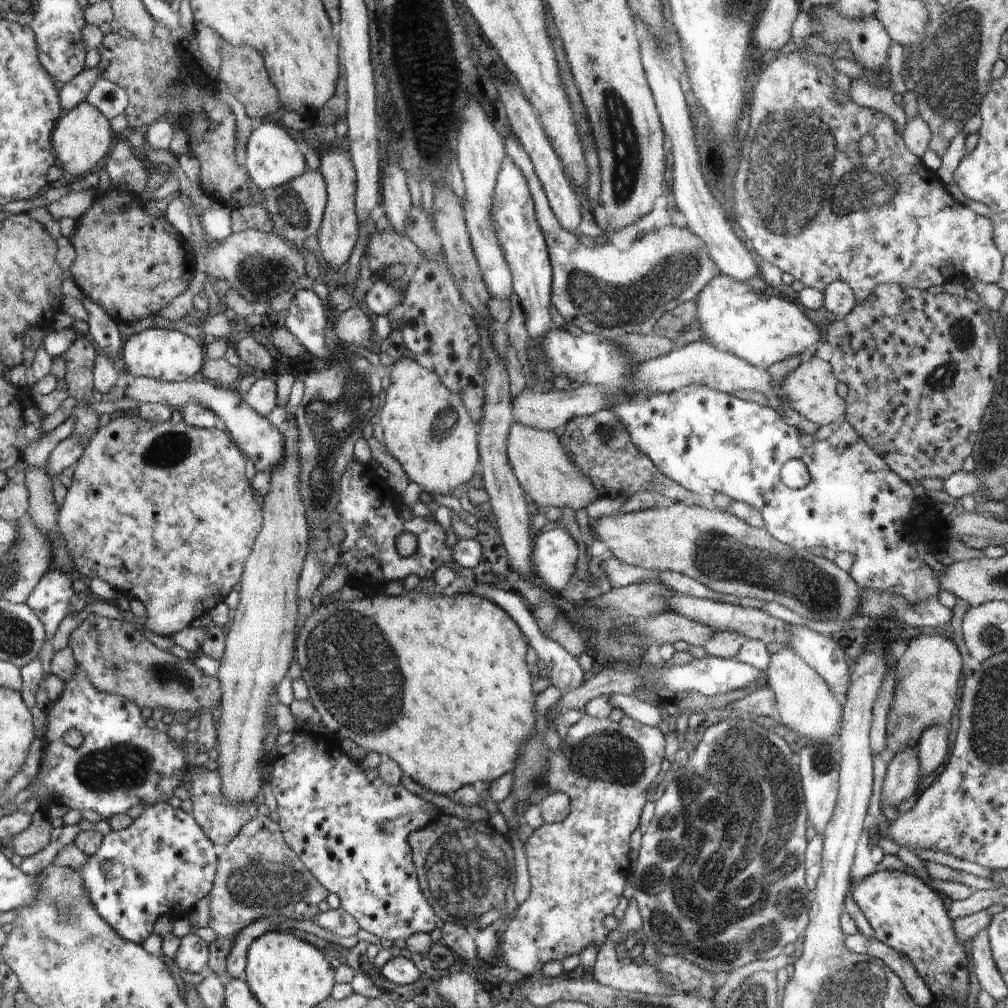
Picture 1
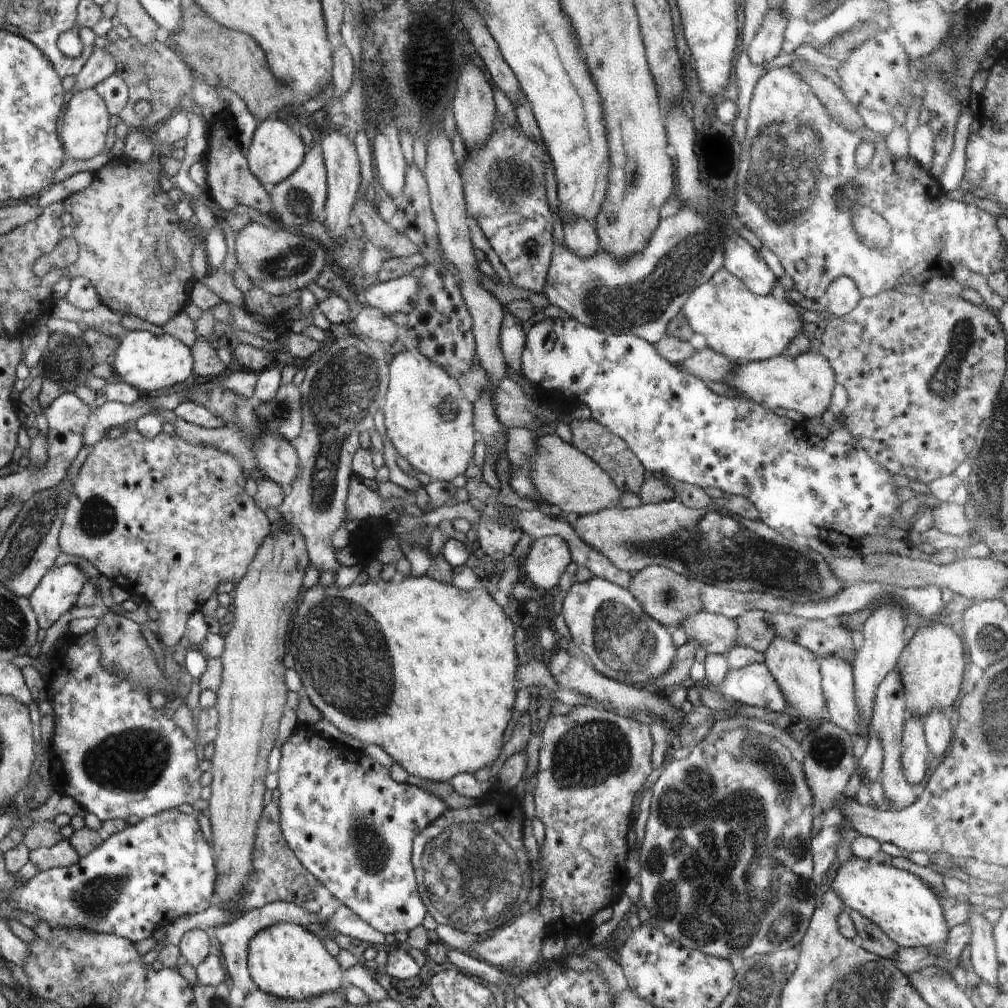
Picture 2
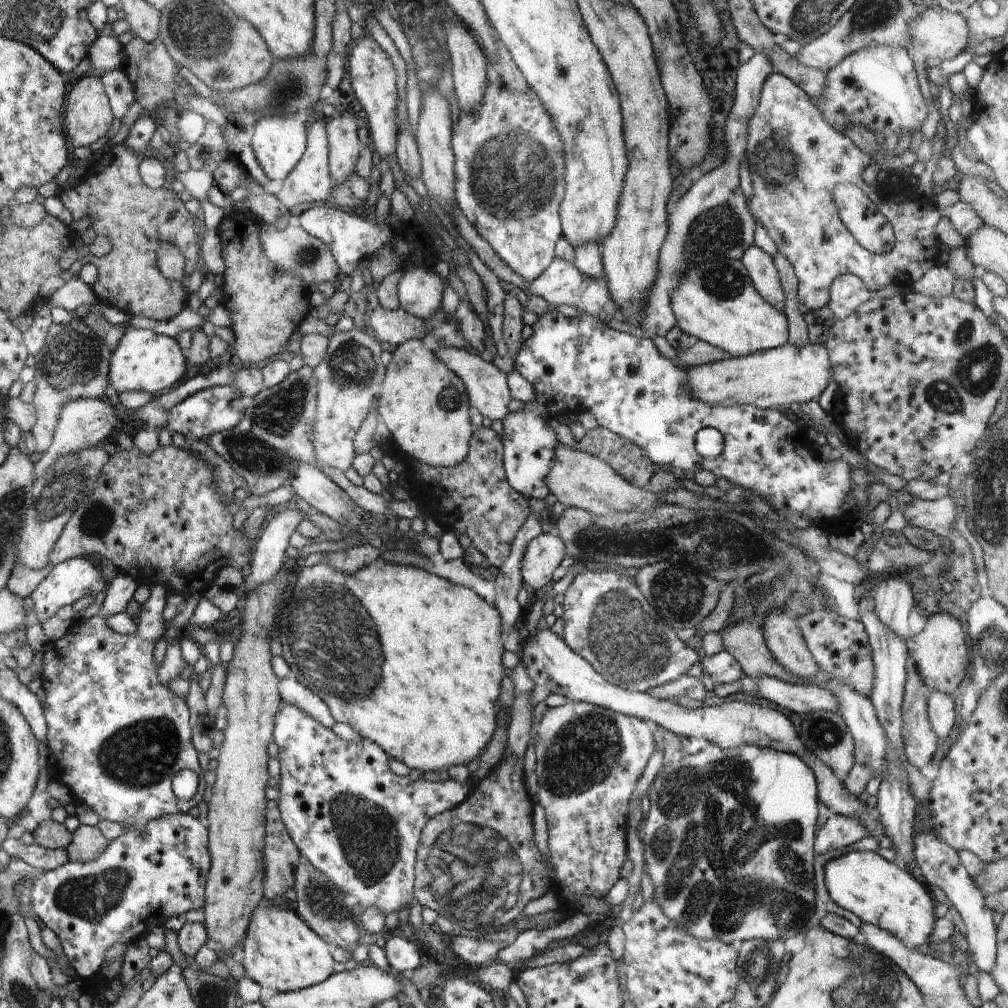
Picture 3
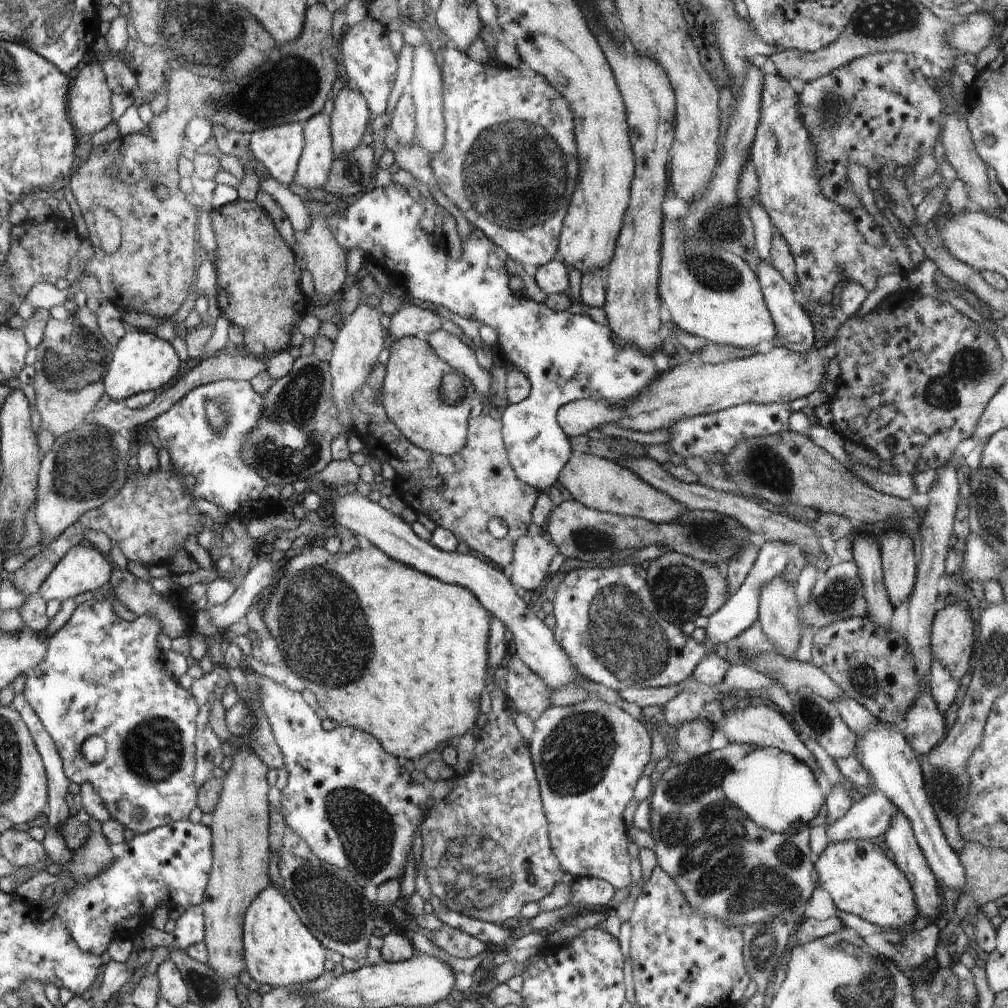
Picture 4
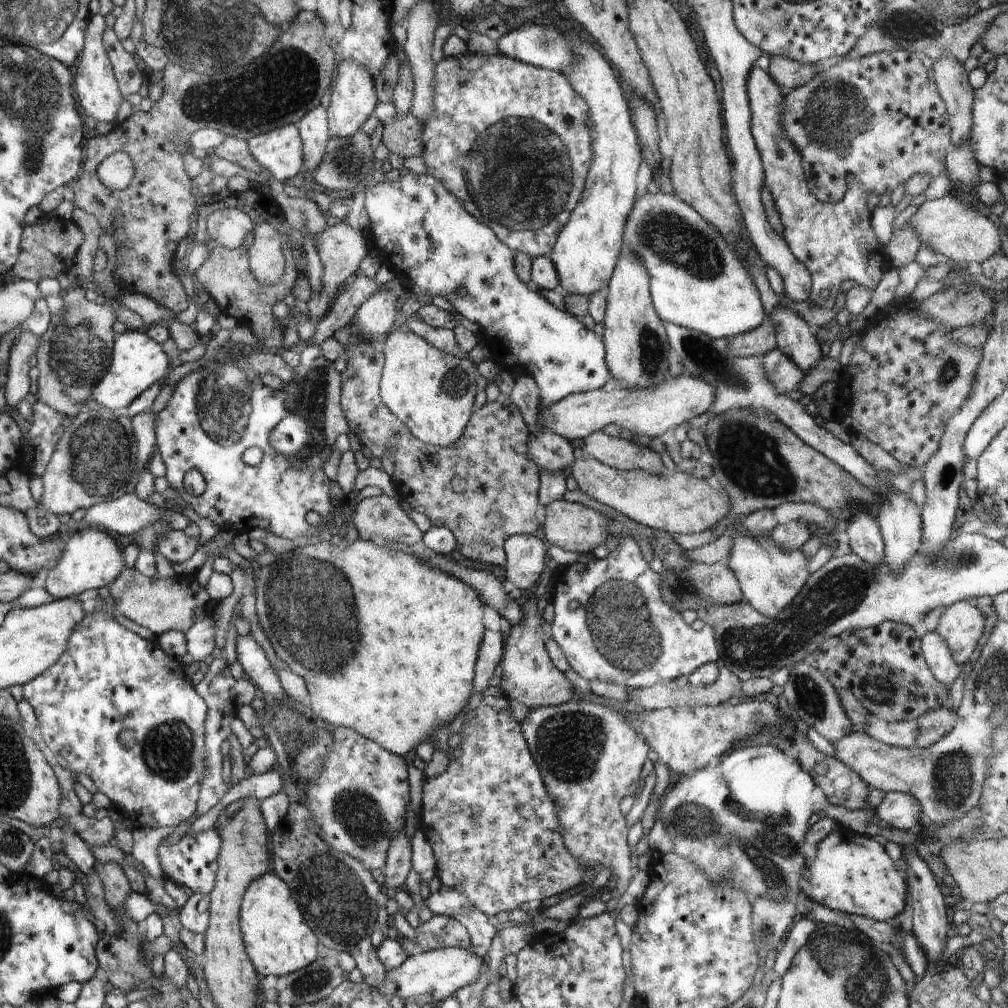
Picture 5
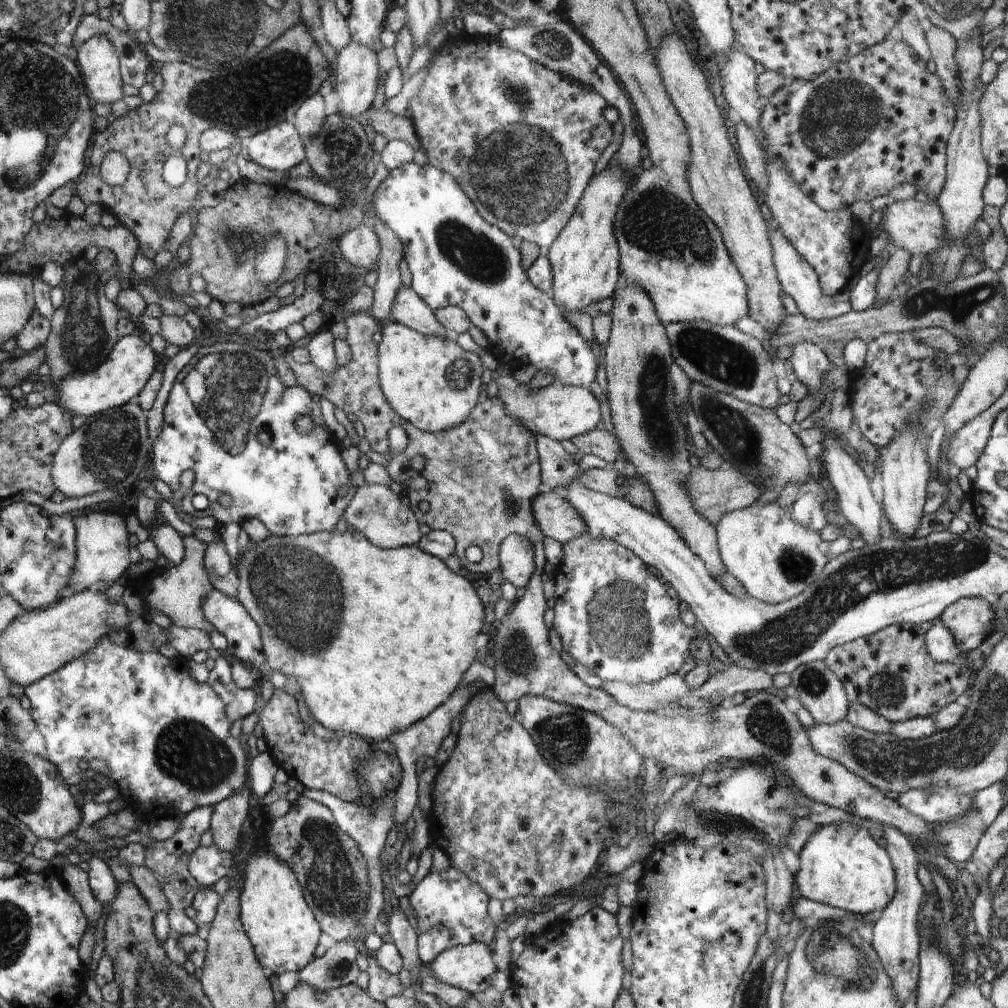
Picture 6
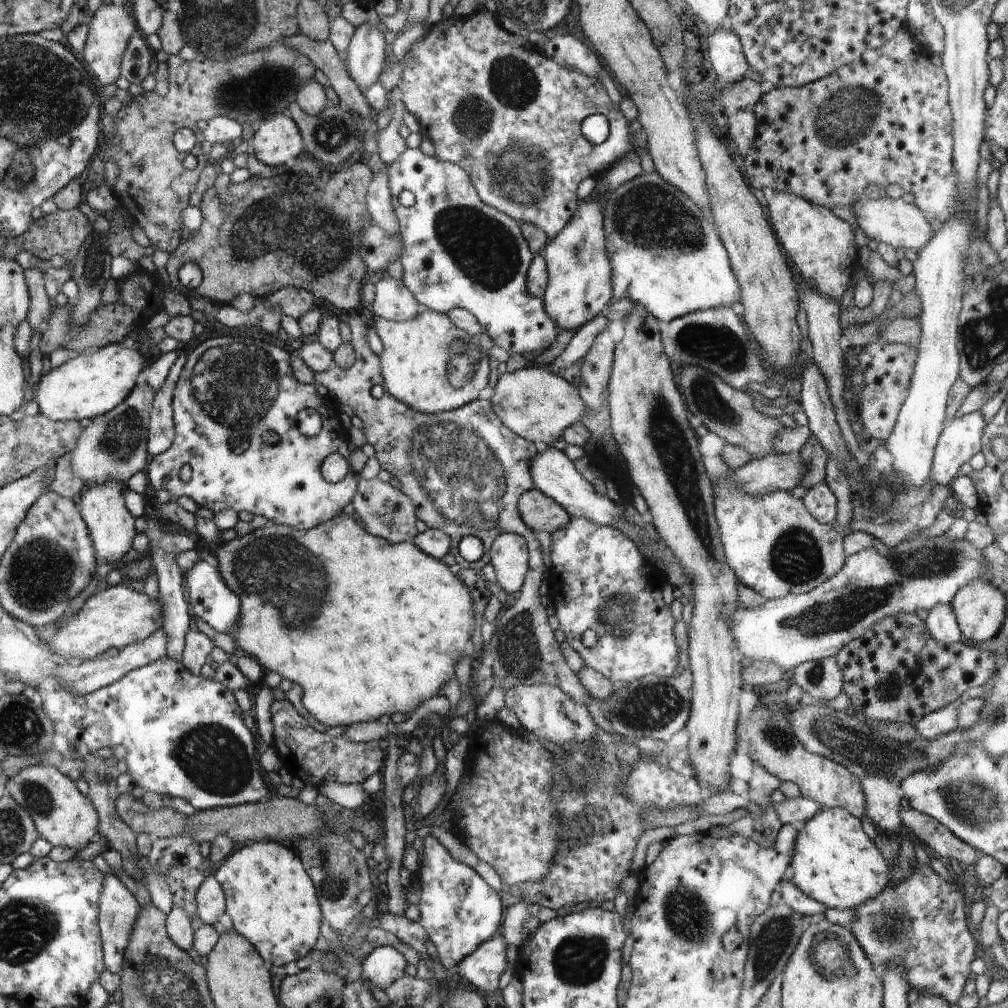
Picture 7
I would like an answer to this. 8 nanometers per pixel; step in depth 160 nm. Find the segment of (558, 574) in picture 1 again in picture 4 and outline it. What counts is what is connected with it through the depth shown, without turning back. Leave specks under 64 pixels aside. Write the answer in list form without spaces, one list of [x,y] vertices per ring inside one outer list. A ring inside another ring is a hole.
[[[545,533],[521,536],[514,543],[514,560],[507,571],[508,578],[517,588],[526,592],[536,590],[548,575],[548,566],[557,553],[555,544]]]

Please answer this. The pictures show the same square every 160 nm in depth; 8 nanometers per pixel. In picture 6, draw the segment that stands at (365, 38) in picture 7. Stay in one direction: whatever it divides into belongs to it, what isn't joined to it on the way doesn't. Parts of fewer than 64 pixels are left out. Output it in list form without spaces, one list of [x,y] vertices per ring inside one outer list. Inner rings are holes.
[[[350,42],[344,50],[337,54],[334,68],[334,82],[336,92],[340,100],[338,104],[338,116],[356,116],[364,114],[366,108],[370,108],[374,96],[376,96],[376,84],[378,84],[378,58],[376,52],[360,42]]]

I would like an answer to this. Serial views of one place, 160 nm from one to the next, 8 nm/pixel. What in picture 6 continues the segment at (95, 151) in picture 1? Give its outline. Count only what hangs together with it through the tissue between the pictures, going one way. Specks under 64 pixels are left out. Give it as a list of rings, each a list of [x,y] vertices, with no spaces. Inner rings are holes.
[[[92,36],[78,49],[78,64],[86,78],[86,88],[96,104],[109,104],[123,98],[119,60],[112,42],[104,36]]]

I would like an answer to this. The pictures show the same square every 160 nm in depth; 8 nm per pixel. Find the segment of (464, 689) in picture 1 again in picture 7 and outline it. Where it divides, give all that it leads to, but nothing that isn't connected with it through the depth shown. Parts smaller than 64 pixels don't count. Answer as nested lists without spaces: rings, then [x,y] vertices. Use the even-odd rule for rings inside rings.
[[[342,514],[328,520],[320,527],[311,530],[294,530],[288,526],[274,524],[270,521],[266,526],[253,530],[250,534],[234,538],[230,542],[222,542],[212,550],[218,560],[218,570],[226,586],[240,600],[240,622],[232,630],[233,640],[240,653],[252,656],[258,660],[268,672],[278,673],[282,678],[299,684],[302,687],[302,704],[304,708],[320,723],[329,728],[336,726],[350,727],[352,724],[380,720],[383,715],[389,715],[395,720],[405,720],[412,716],[426,699],[438,696],[440,690],[454,676],[454,664],[464,654],[466,642],[472,630],[472,594],[466,586],[460,588],[460,580],[448,570],[444,562],[438,562],[436,557],[422,552],[413,542],[390,544],[366,532],[358,522],[350,516]]]

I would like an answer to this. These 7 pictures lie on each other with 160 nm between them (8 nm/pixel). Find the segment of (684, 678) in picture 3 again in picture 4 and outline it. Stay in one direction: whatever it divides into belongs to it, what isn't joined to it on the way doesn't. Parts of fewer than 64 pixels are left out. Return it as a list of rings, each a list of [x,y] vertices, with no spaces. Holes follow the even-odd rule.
[[[631,683],[628,688],[618,691],[621,698],[626,702],[632,702],[640,708],[645,706],[664,706],[672,697],[675,697],[681,691],[681,684],[671,687],[645,687],[639,684]]]

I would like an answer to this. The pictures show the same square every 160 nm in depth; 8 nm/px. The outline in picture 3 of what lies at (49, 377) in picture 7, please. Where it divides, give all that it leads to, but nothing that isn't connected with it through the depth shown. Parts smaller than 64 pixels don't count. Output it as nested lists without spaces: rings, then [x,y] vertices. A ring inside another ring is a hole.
[[[130,328],[122,336],[116,350],[111,354],[109,383],[117,390],[144,391],[158,394],[174,386],[186,372],[186,358],[176,339],[158,333]]]

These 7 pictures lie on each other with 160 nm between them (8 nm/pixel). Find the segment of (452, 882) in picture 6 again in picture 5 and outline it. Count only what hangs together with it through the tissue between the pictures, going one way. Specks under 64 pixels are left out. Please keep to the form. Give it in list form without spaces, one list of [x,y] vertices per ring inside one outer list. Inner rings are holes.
[[[442,886],[438,892],[431,892],[424,899],[424,904],[432,914],[446,915],[465,925],[472,938],[471,952],[486,958],[486,954],[489,954],[488,944],[497,935],[496,930],[486,915],[474,907],[464,893],[454,887]]]

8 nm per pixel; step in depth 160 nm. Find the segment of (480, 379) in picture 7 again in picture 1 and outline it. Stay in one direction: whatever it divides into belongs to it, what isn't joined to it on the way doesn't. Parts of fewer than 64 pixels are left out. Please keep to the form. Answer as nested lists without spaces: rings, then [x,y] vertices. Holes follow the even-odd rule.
[[[402,357],[392,365],[390,383],[385,391],[384,405],[376,412],[375,420],[383,428],[384,448],[404,468],[404,472],[411,481],[416,482],[422,488],[424,496],[429,494],[442,494],[450,496],[453,488],[458,484],[465,484],[474,474],[478,466],[478,449],[476,440],[476,424],[472,422],[463,400],[442,382],[441,377],[434,371],[420,368],[416,359]]]

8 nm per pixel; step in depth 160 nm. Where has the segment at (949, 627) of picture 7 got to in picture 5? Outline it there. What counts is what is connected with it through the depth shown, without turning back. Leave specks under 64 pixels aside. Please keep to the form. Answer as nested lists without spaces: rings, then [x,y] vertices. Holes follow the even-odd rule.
[[[936,631],[922,632],[921,651],[933,677],[945,688],[950,688],[961,675],[961,666],[954,660],[946,641]]]

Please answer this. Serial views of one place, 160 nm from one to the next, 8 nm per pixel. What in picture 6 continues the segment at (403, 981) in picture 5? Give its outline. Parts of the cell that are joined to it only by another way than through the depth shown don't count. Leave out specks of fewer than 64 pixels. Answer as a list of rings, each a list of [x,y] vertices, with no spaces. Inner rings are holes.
[[[473,943],[442,950],[428,970],[440,984],[468,990],[474,996],[490,986],[498,969],[492,947]]]

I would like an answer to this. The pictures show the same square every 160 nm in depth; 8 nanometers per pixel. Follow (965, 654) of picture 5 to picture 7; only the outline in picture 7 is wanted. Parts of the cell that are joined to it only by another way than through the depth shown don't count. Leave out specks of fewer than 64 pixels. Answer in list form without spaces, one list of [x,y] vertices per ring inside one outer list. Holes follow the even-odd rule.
[[[978,578],[972,580],[970,584],[966,584],[964,588],[960,588],[959,592],[950,602],[954,614],[956,614],[956,622],[958,622],[959,630],[963,639],[971,644],[982,644],[988,642],[990,638],[997,636],[1002,624],[1004,623],[1005,597],[997,587],[997,583]]]

